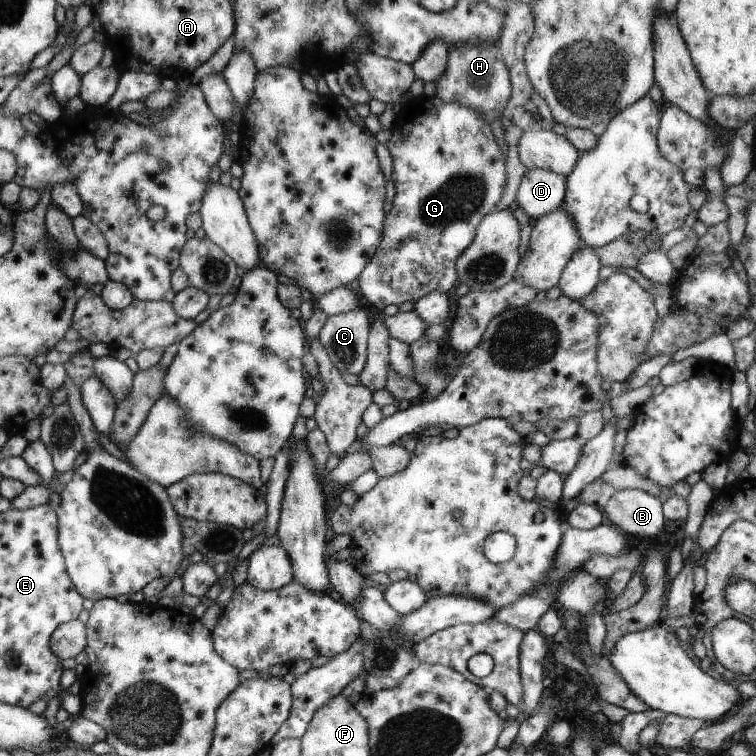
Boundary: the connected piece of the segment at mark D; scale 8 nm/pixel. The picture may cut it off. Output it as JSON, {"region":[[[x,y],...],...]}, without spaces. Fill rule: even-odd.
{"region":[[[528,169],[522,177],[515,201],[524,214],[538,220],[565,202],[568,178],[546,169]]]}

